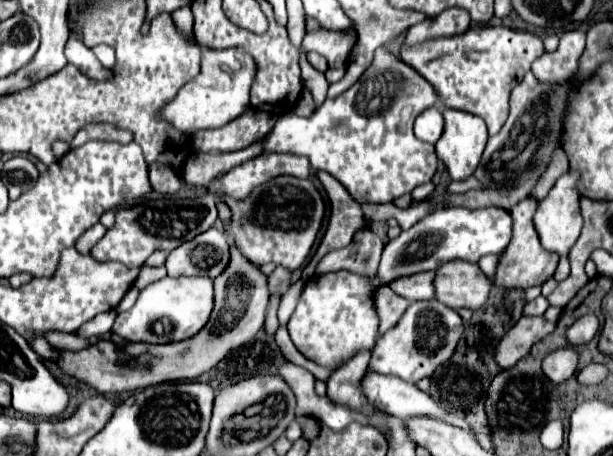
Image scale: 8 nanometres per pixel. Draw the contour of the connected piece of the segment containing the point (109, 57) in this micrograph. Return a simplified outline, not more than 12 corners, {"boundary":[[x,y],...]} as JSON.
{"boundary":[[108,45],[94,46],[92,52],[106,68],[116,63],[115,51]]}

